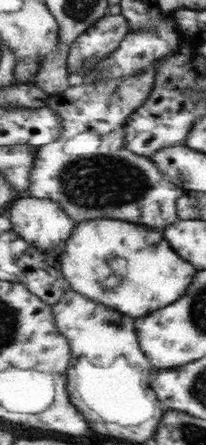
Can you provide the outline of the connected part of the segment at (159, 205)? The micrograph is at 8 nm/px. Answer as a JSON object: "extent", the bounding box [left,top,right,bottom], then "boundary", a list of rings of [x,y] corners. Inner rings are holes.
{"extent":[30,61,186,231],"boundary":[[[159,61],[150,65],[145,73],[138,77],[71,86],[64,93],[51,94],[48,107],[61,116],[64,132],[56,142],[38,148],[34,168],[31,170],[30,197],[49,198],[58,202],[62,210],[80,223],[98,218],[122,218],[126,222],[144,224],[165,231],[171,224],[179,221],[177,200],[186,190],[174,184],[152,158],[130,150],[125,141],[125,128],[129,117],[141,108],[155,87],[157,70],[161,65]]]}

